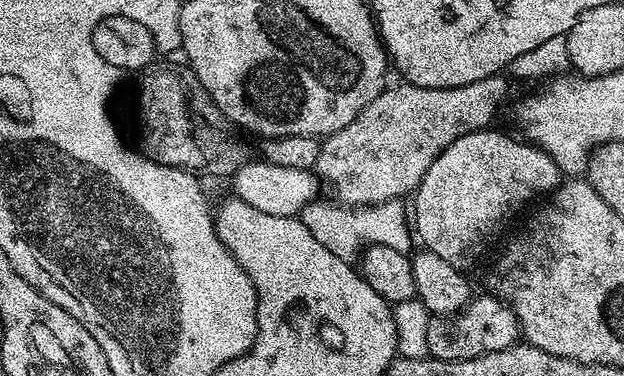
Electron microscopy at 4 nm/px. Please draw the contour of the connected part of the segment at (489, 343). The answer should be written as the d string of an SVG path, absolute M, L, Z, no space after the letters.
M491 294L473 295L467 306L454 316L429 315L426 328L428 355L439 360L478 358L494 350L511 348L520 339L520 323L514 310Z

